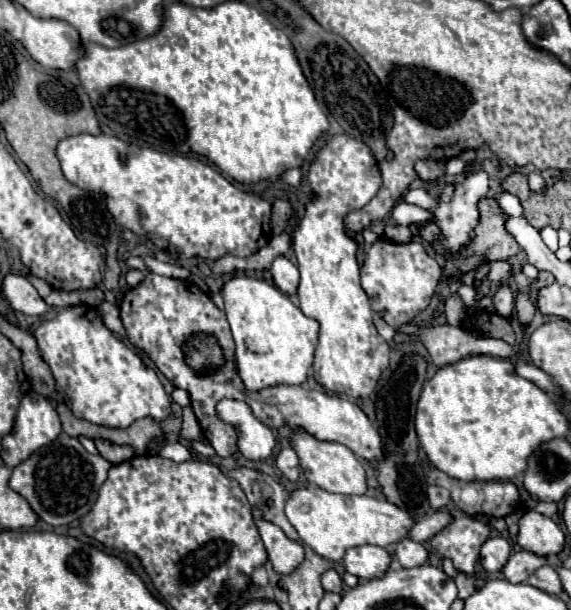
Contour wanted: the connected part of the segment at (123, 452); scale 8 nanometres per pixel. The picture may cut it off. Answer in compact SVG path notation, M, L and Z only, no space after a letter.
M97 440L95 442L99 452L111 462L111 464L121 464L125 460L129 460L133 456L133 448L129 446L117 446L113 442L105 442L105 440Z

